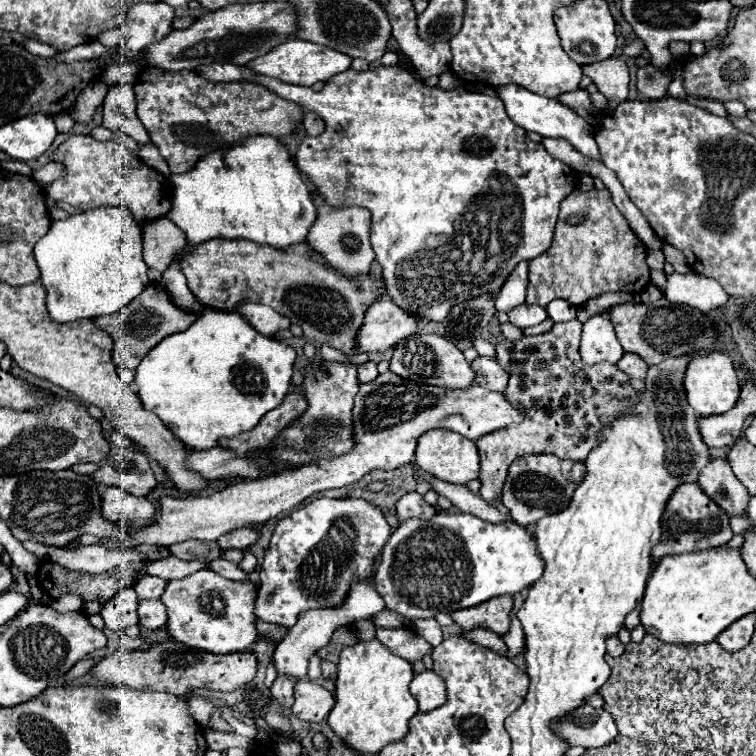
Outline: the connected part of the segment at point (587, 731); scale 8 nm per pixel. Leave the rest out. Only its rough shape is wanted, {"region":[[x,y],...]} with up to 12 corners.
{"region":[[590,704],[552,724],[570,746],[606,746],[614,718]]}

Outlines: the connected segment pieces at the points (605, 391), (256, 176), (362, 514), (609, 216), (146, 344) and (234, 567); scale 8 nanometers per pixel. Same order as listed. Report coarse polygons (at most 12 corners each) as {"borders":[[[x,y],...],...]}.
{"borders":[[[582,322],[504,338],[504,398],[524,420],[476,440],[480,496],[512,460],[584,462],[638,404],[616,364],[580,360]],[[269,135],[174,174],[188,246],[304,242],[316,220],[288,146]],[[366,500],[282,518],[256,616],[294,626],[372,576],[392,534]],[[608,190],[560,204],[528,262],[528,304],[580,306],[650,284],[644,244]],[[160,288],[92,322],[114,338],[116,366],[136,366],[196,314]],[[222,560],[210,562],[210,568],[228,580],[248,580],[238,564]]]}

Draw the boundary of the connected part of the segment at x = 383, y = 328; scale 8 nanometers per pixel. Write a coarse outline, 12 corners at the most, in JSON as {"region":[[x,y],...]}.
{"region":[[384,298],[358,332],[360,352],[386,352],[420,318]]}

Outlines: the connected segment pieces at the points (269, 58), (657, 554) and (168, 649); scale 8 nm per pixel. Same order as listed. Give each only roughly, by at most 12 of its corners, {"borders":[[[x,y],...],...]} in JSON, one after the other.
{"borders":[[[286,40],[250,68],[312,86],[346,72],[352,58],[304,40]],[[682,484],[662,514],[652,562],[724,546],[730,516],[698,484]],[[180,642],[118,650],[92,674],[136,690],[232,692],[256,674],[252,652]]]}

